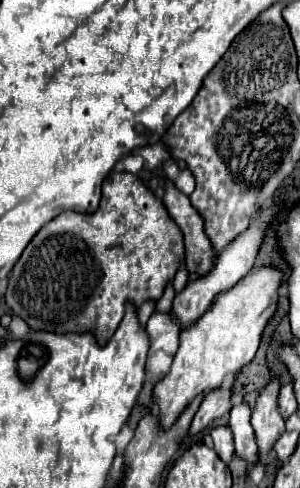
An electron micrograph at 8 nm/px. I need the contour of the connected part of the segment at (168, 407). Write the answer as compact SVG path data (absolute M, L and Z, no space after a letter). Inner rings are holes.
M258 268L242 278L228 292L216 296L212 308L192 326L180 332L180 348L174 354L170 372L154 386L154 410L160 428L170 428L184 408L200 394L204 396L188 436L208 428L216 418L232 408L230 388L220 388L230 372L240 372L256 354L262 330L272 318L278 300L278 284L282 274L276 268ZM218 388L218 390L216 390ZM214 390L214 392L212 392Z

